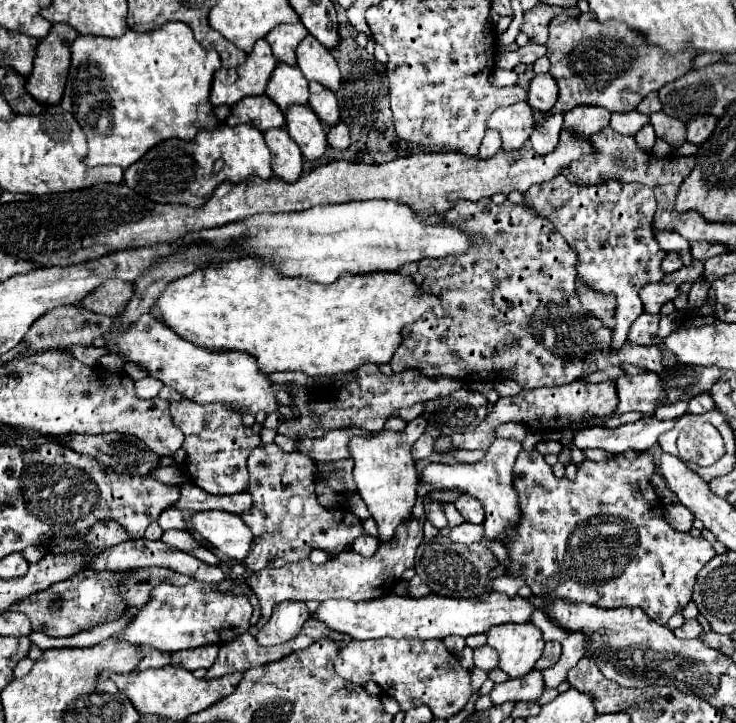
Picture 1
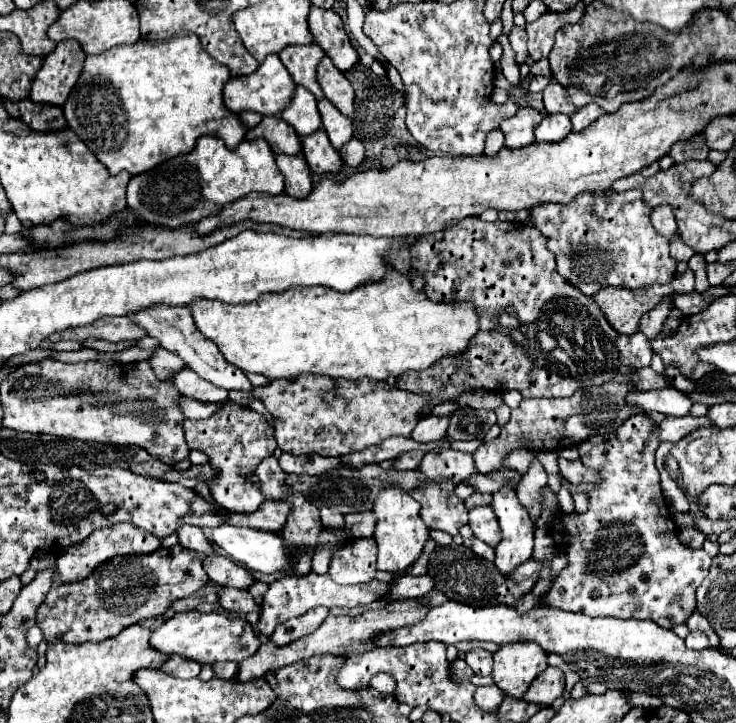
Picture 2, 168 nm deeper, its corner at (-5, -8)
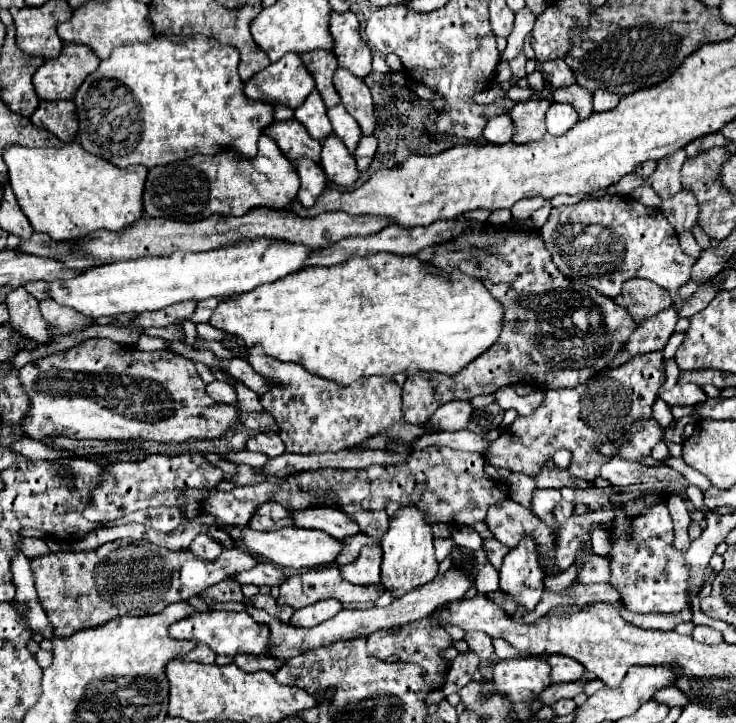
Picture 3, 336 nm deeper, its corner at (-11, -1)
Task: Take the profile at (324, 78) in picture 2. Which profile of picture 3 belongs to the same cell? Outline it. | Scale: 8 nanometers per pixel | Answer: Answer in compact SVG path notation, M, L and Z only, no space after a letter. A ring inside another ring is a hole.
M336 68L334 74L334 86L336 92L342 98L344 108L354 116L354 120L360 124L362 134L372 134L376 118L374 118L374 104L368 86L362 78L356 78L344 68Z

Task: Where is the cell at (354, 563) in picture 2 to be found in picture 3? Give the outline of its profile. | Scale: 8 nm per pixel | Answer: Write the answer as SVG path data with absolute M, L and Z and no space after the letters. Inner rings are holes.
M366 544L352 564L340 566L340 572L342 578L352 584L378 584L380 564L382 564L382 548L378 544Z

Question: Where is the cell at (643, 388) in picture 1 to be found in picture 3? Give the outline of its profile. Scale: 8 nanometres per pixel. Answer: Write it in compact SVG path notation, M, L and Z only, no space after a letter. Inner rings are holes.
M676 384L672 390L662 390L658 396L670 406L676 406L676 404L680 404L680 406L696 406L696 404L706 400L704 390L700 386L696 386L696 384L684 384L684 386Z

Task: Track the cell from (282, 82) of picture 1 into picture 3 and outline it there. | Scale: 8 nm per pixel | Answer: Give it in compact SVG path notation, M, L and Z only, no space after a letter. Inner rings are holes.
M316 90L304 100L302 106L298 106L294 110L294 118L300 124L304 124L306 130L310 132L310 136L316 140L322 140L322 138L332 134L332 126L330 126L330 120L326 116L326 106Z

